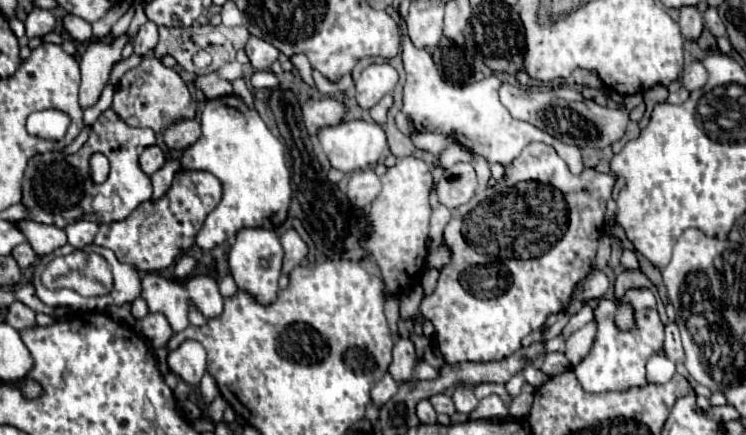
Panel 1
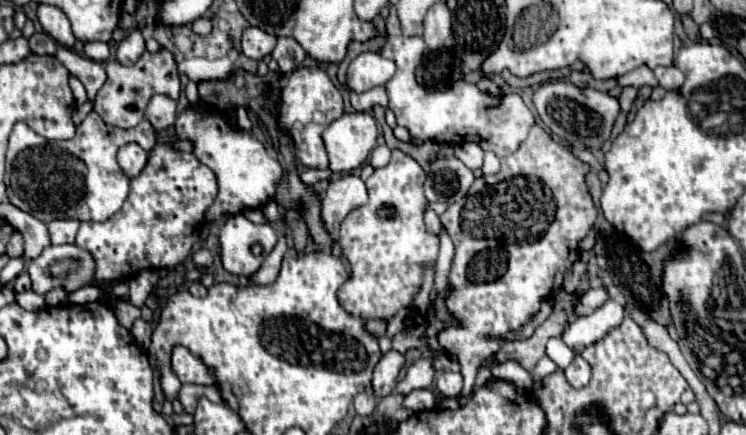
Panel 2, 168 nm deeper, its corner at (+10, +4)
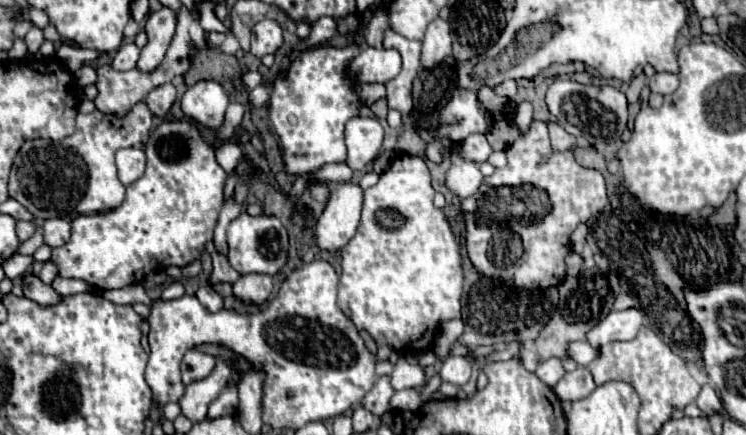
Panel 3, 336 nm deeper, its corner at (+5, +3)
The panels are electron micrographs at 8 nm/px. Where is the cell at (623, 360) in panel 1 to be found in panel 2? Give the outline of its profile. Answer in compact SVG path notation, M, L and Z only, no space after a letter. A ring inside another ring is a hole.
M576 355L574 361L566 369L566 379L572 387L580 389L590 381L590 365L582 355Z

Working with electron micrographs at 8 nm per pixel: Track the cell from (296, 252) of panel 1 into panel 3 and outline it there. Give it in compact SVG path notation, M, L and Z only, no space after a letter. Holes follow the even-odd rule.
M245 274L233 284L233 296L245 304L263 304L273 292L273 278L261 274Z

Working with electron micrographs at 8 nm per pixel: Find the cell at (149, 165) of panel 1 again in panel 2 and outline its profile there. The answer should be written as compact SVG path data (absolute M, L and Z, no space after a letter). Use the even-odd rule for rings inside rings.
M128 143L118 151L118 165L128 177L136 177L148 161L148 151L144 151L138 143Z

